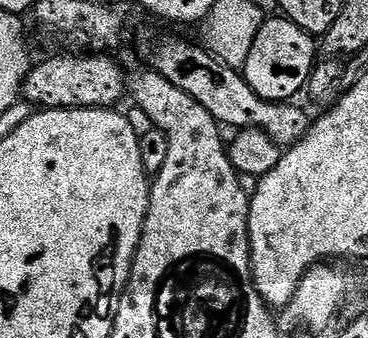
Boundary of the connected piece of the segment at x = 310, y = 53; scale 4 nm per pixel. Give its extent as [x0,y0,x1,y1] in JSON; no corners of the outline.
[242,16,318,103]

